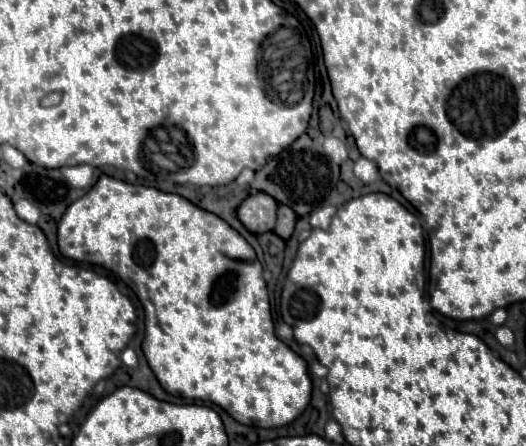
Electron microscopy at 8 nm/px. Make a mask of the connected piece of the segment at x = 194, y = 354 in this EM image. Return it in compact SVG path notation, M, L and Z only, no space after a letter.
M102 175L96 185L78 201L74 201L66 213L62 215L58 223L58 249L64 257L74 259L74 261L90 261L90 257L98 257L98 261L112 269L140 299L146 315L146 331L144 331L144 341L142 341L142 351L148 359L148 365L156 379L160 381L162 389L168 391L170 395L186 397L186 399L200 399L206 403L214 403L222 407L230 417L234 417L238 423L248 425L248 427L264 427L264 429L274 429L292 423L308 405L310 393L312 393L312 381L308 377L308 367L302 357L298 357L288 345L284 345L276 335L274 335L274 325L270 317L270 303L268 303L268 291L266 283L262 279L262 265L254 253L254 249L246 243L246 239L234 231L226 221L216 217L214 213L208 213L204 209L198 209L190 201L186 201L180 195L172 193L162 193L152 187L142 187L142 185L128 185L120 179Z

